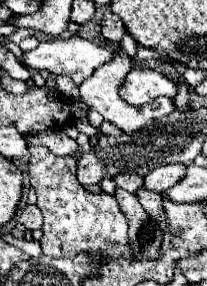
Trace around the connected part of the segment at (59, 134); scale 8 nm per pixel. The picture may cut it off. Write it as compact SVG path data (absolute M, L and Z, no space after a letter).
M50 129L48 133L36 133L36 135L26 135L28 145L46 145L50 151L56 155L74 155L78 145L74 139L66 135L64 129Z

